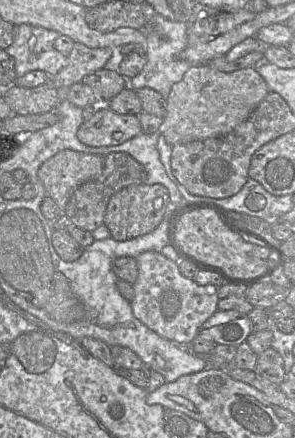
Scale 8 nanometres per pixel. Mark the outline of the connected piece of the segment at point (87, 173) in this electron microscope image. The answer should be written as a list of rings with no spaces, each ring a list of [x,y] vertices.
[[[61,150],[46,161],[38,170],[38,178],[45,188],[46,196],[52,198],[59,208],[64,208],[82,183],[98,177],[103,169],[104,156]]]

